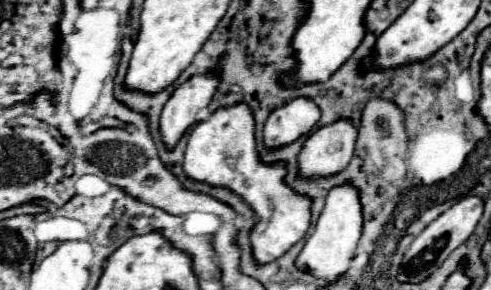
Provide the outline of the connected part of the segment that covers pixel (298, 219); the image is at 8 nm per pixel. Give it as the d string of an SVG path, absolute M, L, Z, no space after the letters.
M245 104L231 106L229 110L217 110L193 128L183 160L183 172L195 182L207 182L209 186L231 190L253 208L257 222L249 232L249 240L253 258L259 266L281 258L305 236L309 228L311 200L297 196L283 182L287 174L283 162L269 166L259 160L253 136L253 114L249 114Z

